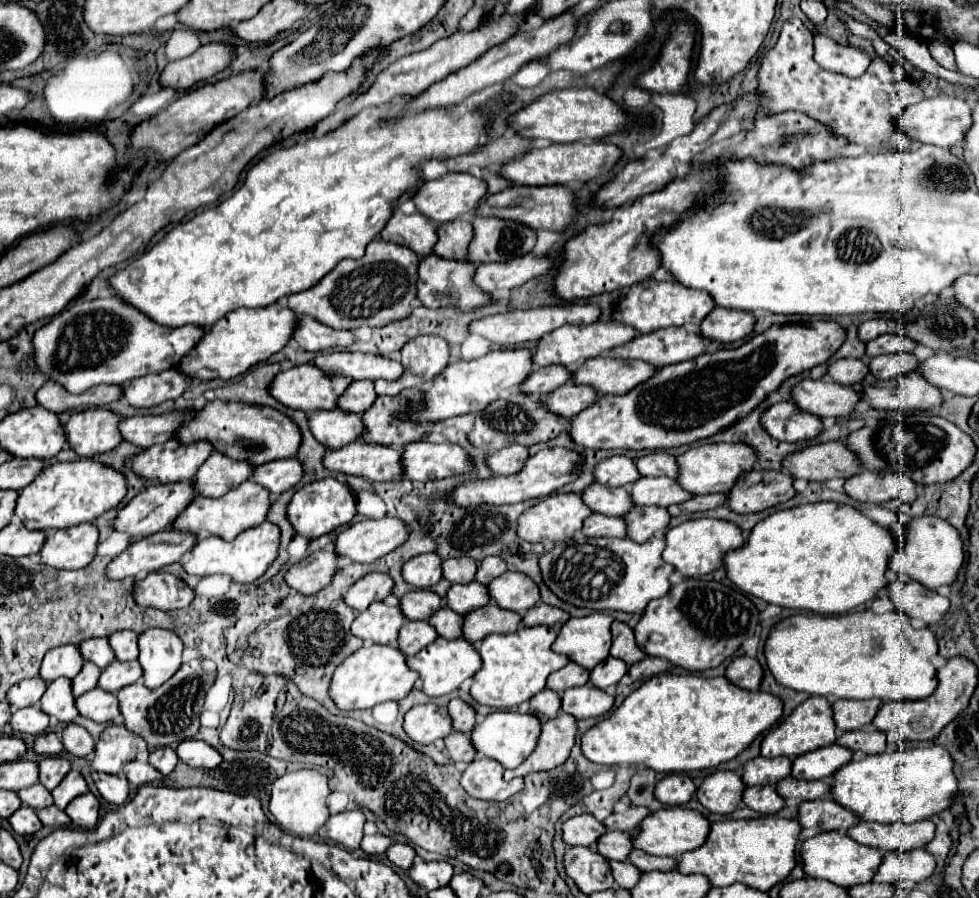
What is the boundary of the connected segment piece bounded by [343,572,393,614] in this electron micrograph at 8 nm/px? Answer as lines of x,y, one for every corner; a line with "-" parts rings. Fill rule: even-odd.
373,572
351,584
347,594
343,596
343,602
359,614
369,604
387,598
391,594
391,588
393,588
393,580
387,574

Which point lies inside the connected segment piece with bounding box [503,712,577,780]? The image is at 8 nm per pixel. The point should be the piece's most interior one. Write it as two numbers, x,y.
557,737

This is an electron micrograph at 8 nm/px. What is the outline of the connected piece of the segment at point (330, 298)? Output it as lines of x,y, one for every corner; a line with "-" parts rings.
375,238
361,260
341,260
319,284
291,294
289,308
297,316
311,316
335,330
351,330
363,324
385,326
411,314
409,302
417,296
417,266
419,256
411,248

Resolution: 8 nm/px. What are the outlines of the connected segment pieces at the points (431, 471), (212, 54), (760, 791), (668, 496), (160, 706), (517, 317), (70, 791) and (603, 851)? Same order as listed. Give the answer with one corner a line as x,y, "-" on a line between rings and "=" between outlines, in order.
427,440
403,446
401,476
407,480
427,482
455,474
469,474
471,462
463,448
455,444
429,444
=
221,42
205,44
199,50
195,50
191,56
167,64
159,76
159,84
163,88
187,90
193,84
221,72
231,62
233,52
235,48
229,44
221,44
=
747,786
743,790
741,800
745,802
747,808
759,812
759,814
775,814
783,808
783,798
775,792
775,788
751,788
=
639,478
631,486
631,500
635,506
671,506
671,504
681,504
689,500
691,494
687,494
675,478
=
201,660
183,662
181,668
159,688
149,690
141,682
125,686
117,692
119,710
125,722
125,728
141,736
149,746
175,746
183,740
189,740
199,730
199,712
203,708
205,692
215,680
215,672
201,670
=
565,304
565,306
547,306
547,308
533,308
533,310
515,310
507,314
495,314
495,316
485,316
481,320
475,320
469,324
471,334
479,334
497,348
507,348
531,340
541,340
547,332
553,332
555,328
563,324
593,324
599,318
601,310
595,304
=
69,770
67,776
61,780
61,784
55,790
51,790
51,796
57,808
65,808
73,798
85,792
87,792
87,782
83,780
83,776
77,770
=
605,832
597,840
597,852
607,860
627,860
631,850
633,842
627,832

